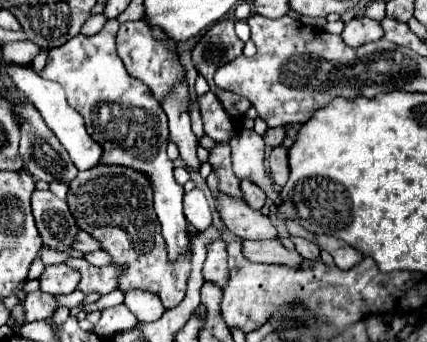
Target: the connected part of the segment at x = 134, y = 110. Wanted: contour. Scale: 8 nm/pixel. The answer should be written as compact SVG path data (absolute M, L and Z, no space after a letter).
M109 19L99 33L95 33L91 37L79 35L79 37L73 37L71 41L67 41L65 45L61 45L57 49L49 49L47 65L43 67L43 71L39 71L39 75L43 79L57 81L61 87L65 87L69 105L81 113L81 117L85 119L85 127L87 127L89 135L95 137L103 145L103 153L105 153L107 159L103 159L101 163L135 167L135 169L147 173L147 177L151 177L151 183L155 185L155 213L159 217L163 239L167 243L169 261L175 263L181 255L189 253L189 237L187 237L187 219L183 215L183 205L181 205L183 187L175 183L173 161L167 157L167 151L165 151L167 143L169 143L167 141L167 117L165 117L161 105L157 107L157 101L151 95L151 91L147 89L147 85L143 85L139 79L135 79L127 73L127 69L125 69L125 65L123 65L123 61L121 61L121 57L117 55L117 49L115 49L117 29L119 29L119 21Z

